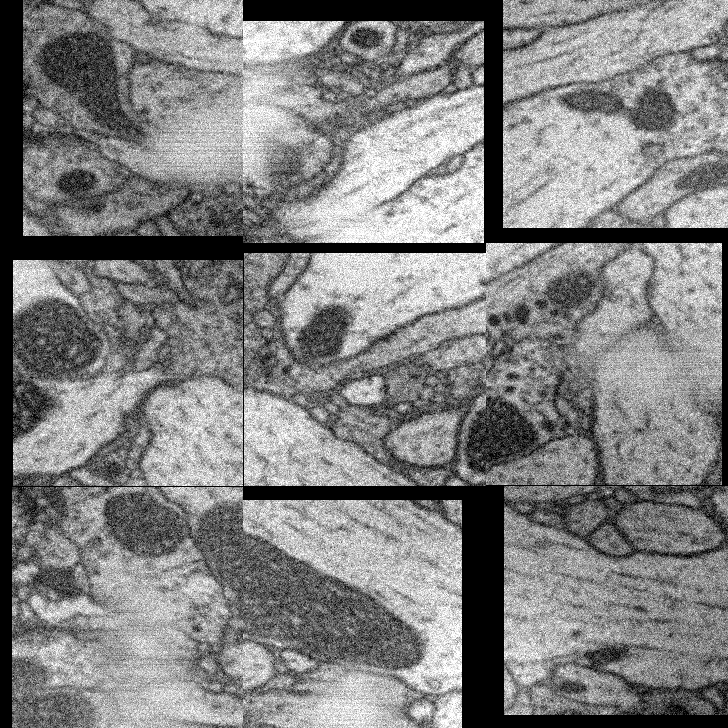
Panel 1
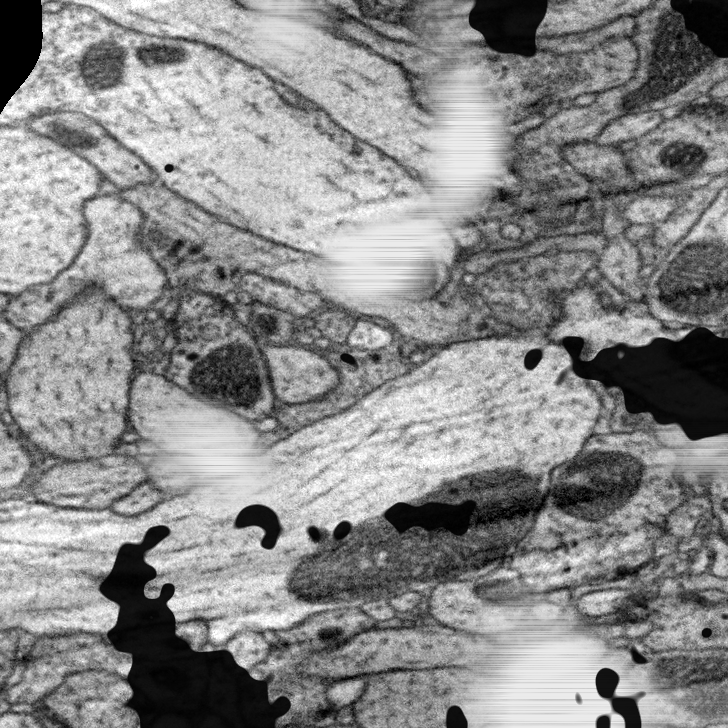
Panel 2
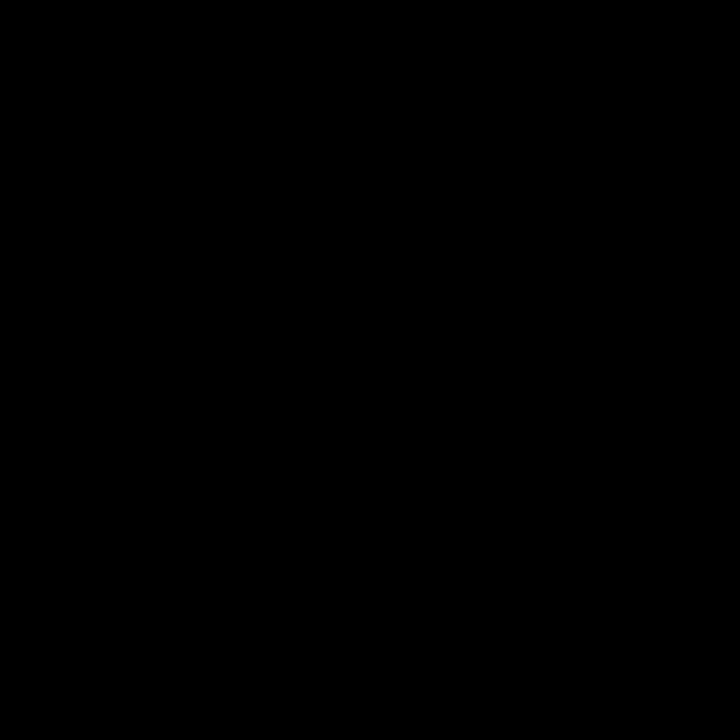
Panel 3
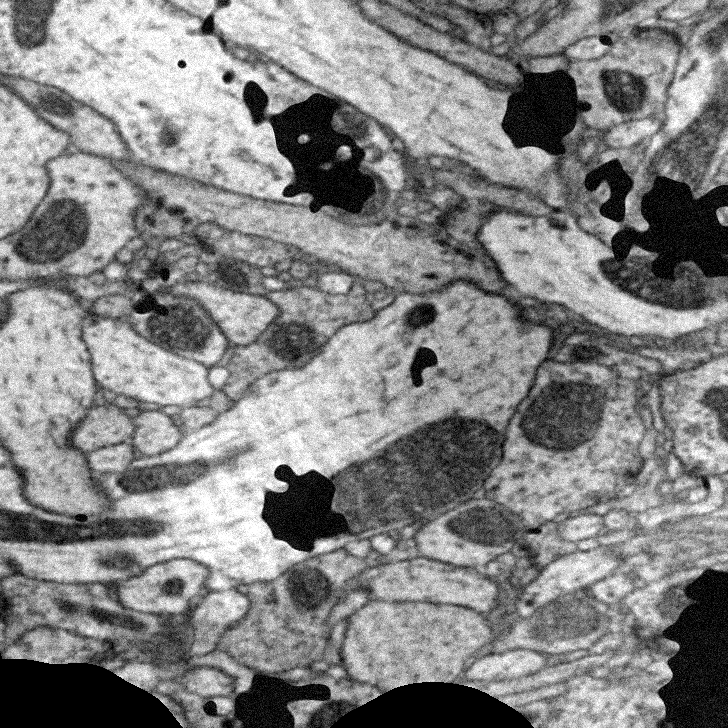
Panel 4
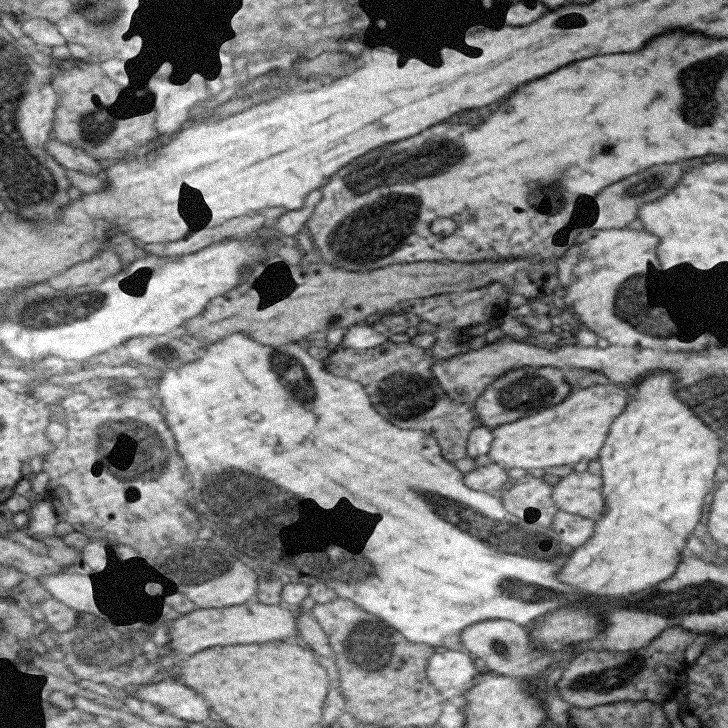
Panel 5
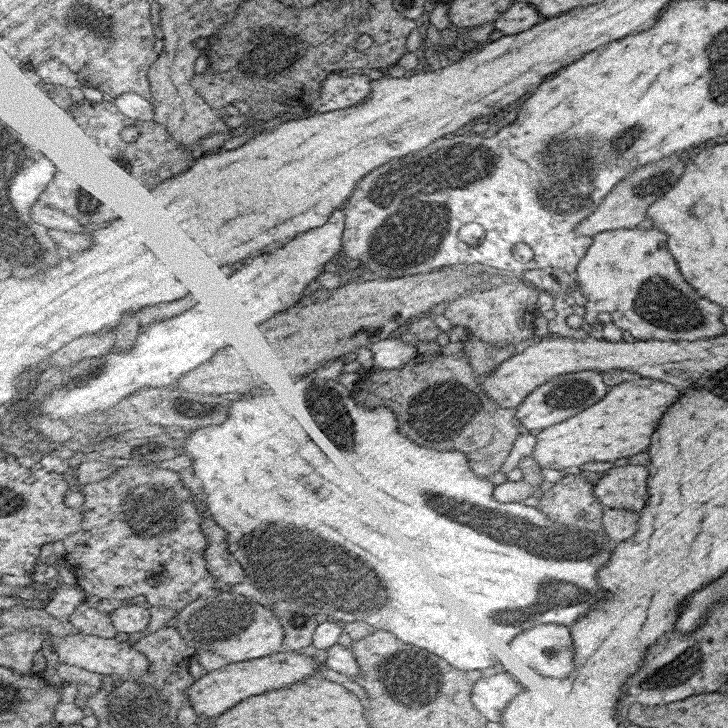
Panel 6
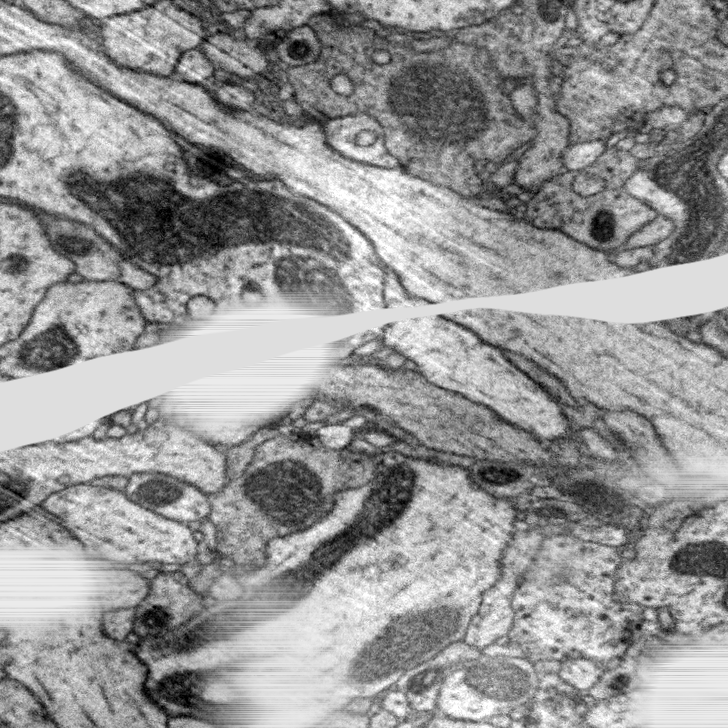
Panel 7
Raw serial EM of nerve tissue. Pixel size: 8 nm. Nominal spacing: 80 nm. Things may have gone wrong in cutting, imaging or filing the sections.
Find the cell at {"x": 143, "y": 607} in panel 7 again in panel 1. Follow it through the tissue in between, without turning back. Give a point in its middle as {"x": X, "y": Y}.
{"x": 584, "y": 519}

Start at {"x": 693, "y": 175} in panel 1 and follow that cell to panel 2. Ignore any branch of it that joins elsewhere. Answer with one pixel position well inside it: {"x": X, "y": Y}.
{"x": 88, "y": 139}

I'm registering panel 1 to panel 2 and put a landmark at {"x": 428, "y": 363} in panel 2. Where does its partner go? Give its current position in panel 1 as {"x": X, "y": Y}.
{"x": 304, "y": 418}

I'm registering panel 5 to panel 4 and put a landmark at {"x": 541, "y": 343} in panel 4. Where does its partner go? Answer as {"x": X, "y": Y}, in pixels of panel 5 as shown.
{"x": 159, "y": 379}

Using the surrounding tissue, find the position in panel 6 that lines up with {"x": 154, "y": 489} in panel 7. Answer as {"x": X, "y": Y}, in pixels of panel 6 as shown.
{"x": 575, "y": 390}

